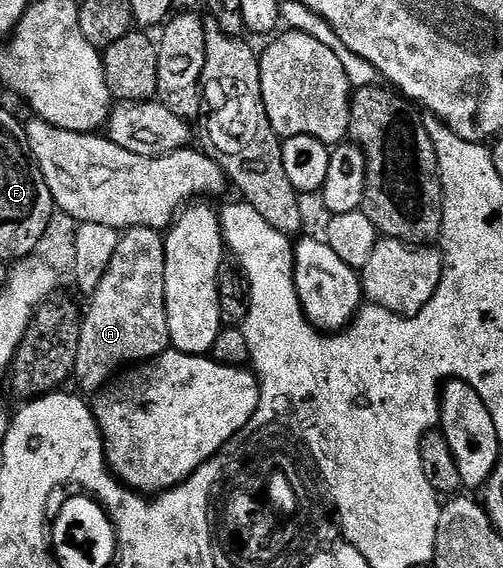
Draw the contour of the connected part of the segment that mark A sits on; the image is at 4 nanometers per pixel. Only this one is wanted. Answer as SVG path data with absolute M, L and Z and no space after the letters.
M138 226L120 233L109 268L89 296L79 330L77 364L73 382L82 393L100 393L124 366L151 361L171 346L165 308L164 235L153 228Z

